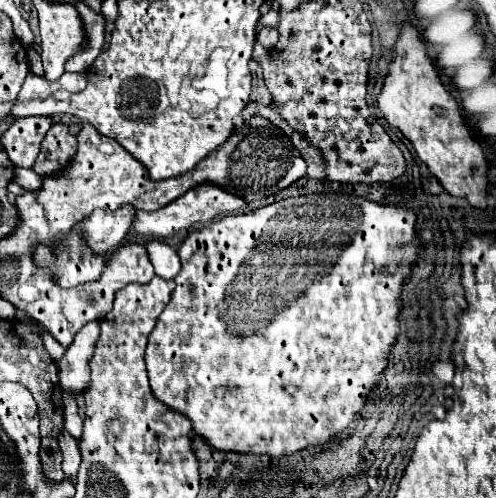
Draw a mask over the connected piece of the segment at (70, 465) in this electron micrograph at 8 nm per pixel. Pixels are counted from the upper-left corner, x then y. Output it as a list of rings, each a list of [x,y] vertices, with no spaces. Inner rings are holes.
[[[64,430],[59,436],[58,445],[63,456],[63,473],[65,473],[65,477],[69,477],[69,479],[73,481],[73,479],[76,479],[77,472],[81,463],[81,455],[78,442]]]

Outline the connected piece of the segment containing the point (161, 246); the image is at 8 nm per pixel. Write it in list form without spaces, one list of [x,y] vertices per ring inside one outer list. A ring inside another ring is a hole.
[[[147,241],[147,251],[149,251],[149,259],[155,267],[155,273],[161,279],[175,279],[175,275],[181,269],[181,261],[179,255],[173,247],[169,247],[165,241]]]

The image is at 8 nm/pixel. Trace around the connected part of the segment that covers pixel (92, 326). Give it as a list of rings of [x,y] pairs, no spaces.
[[[99,321],[85,325],[77,335],[73,345],[65,351],[59,365],[59,381],[63,391],[71,395],[81,395],[89,387],[89,357],[93,357],[93,345],[99,337]]]

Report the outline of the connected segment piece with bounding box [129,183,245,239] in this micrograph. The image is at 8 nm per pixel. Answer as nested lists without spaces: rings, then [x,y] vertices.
[[[201,183],[201,185],[193,187],[193,189],[189,189],[177,201],[165,205],[163,209],[157,209],[157,211],[137,211],[129,235],[145,235],[149,239],[163,239],[163,237],[169,237],[169,235],[181,231],[183,227],[191,227],[195,223],[207,223],[207,221],[211,221],[211,219],[215,219],[219,215],[235,213],[241,207],[245,207],[245,201],[241,197],[235,197],[235,195],[219,189],[217,185],[213,187],[213,183]]]

